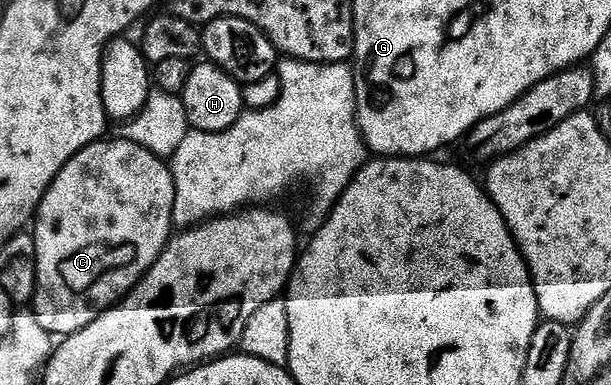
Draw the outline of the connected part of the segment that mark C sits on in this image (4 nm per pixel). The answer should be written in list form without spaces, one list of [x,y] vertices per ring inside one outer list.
[[[102,138],[96,144],[88,144],[86,148],[79,150],[79,154],[72,156],[63,166],[63,170],[59,170],[59,174],[53,179],[49,189],[45,191],[45,197],[37,205],[35,213],[37,229],[32,229],[31,232],[37,247],[37,293],[33,296],[31,311],[37,317],[41,329],[57,338],[73,336],[91,322],[95,322],[101,313],[124,300],[145,279],[145,273],[161,257],[162,250],[175,232],[173,223],[175,182],[173,181],[172,167],[164,159],[152,153],[151,150],[137,145],[134,141],[122,138],[108,140]]]

